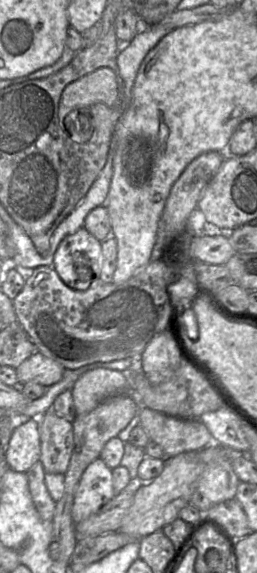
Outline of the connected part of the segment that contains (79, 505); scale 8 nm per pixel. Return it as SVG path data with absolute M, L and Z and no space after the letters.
M100 457L86 468L74 495L72 519L75 524L96 513L115 497L112 470Z

